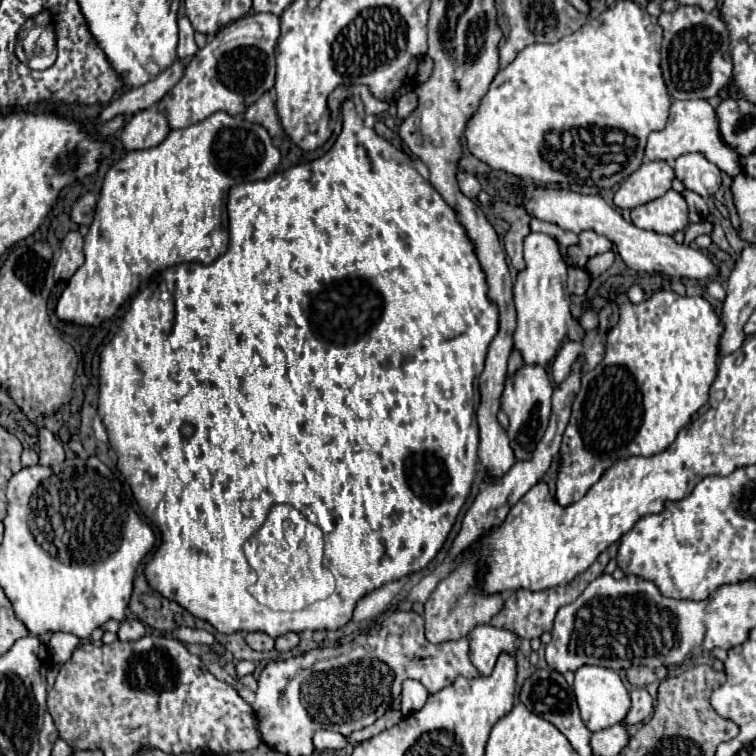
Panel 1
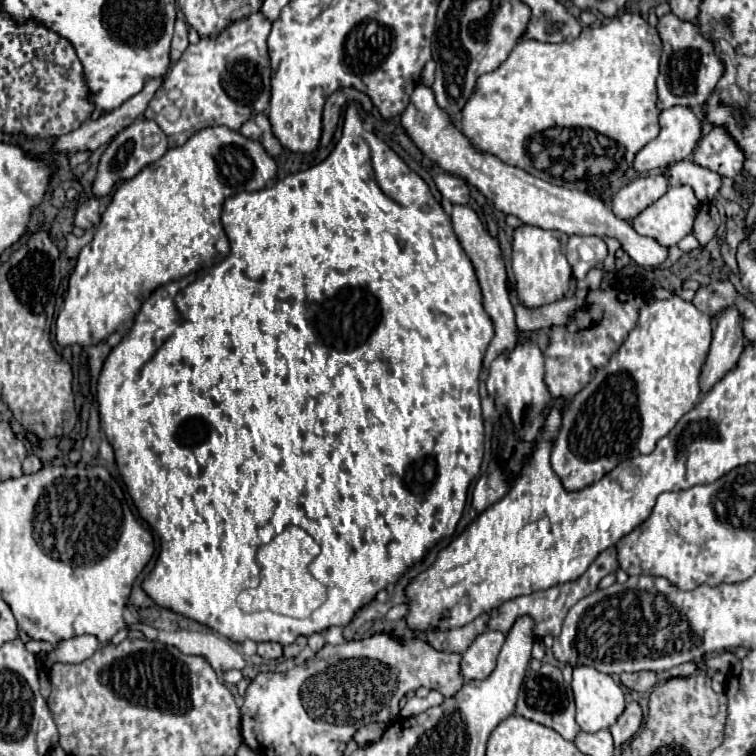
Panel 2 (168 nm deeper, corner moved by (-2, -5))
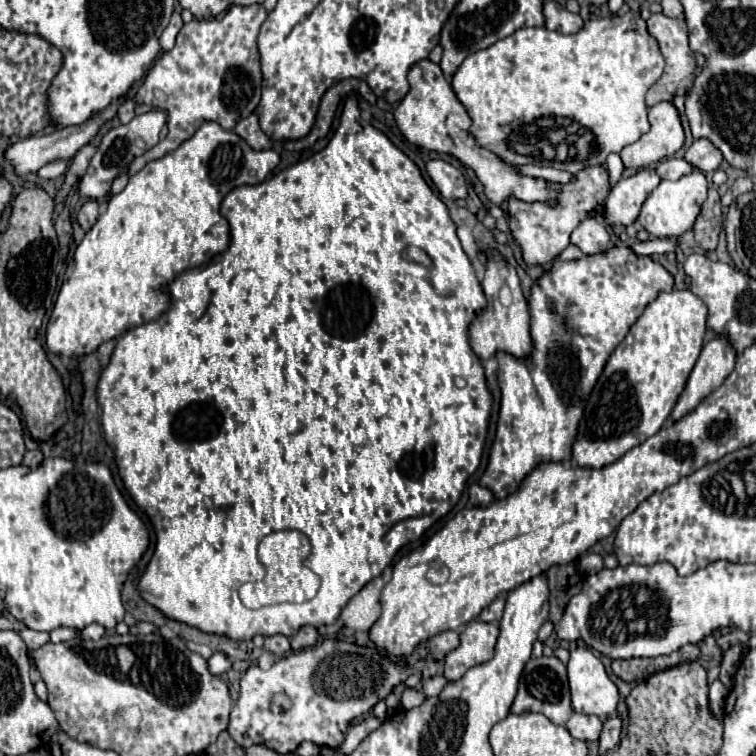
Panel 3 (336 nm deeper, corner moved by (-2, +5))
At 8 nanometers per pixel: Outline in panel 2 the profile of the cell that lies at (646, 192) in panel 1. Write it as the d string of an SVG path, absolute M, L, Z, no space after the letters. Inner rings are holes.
M649 174L645 178L637 178L623 186L613 196L613 214L617 218L623 218L631 222L635 216L639 216L647 206L657 202L667 192L667 180L661 174Z

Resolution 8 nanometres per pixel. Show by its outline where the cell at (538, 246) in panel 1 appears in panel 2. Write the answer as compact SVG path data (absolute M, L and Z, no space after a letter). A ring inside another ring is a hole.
M527 224L515 228L513 232L511 264L513 264L515 282L517 282L517 294L519 294L519 300L529 308L537 308L537 306L561 300L569 288L571 264L565 258L559 238L567 238L567 236L555 230L543 230Z

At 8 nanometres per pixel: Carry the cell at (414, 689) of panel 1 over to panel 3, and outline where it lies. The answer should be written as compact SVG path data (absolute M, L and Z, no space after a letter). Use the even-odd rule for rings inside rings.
M435 676L423 682L423 694L425 696L439 696L439 692L443 690L443 686L447 684L447 680L443 676Z

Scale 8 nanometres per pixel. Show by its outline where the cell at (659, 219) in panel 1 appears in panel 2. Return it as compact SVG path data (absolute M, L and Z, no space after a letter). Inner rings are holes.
M691 186L669 188L655 204L647 206L631 224L637 234L655 238L661 246L669 248L683 236L691 234L699 200Z

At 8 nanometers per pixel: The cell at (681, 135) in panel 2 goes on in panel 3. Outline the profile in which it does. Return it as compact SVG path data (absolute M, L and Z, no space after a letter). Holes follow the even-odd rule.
M659 102L649 108L651 130L621 152L625 168L647 168L663 158L671 158L685 144L679 110L673 102Z

